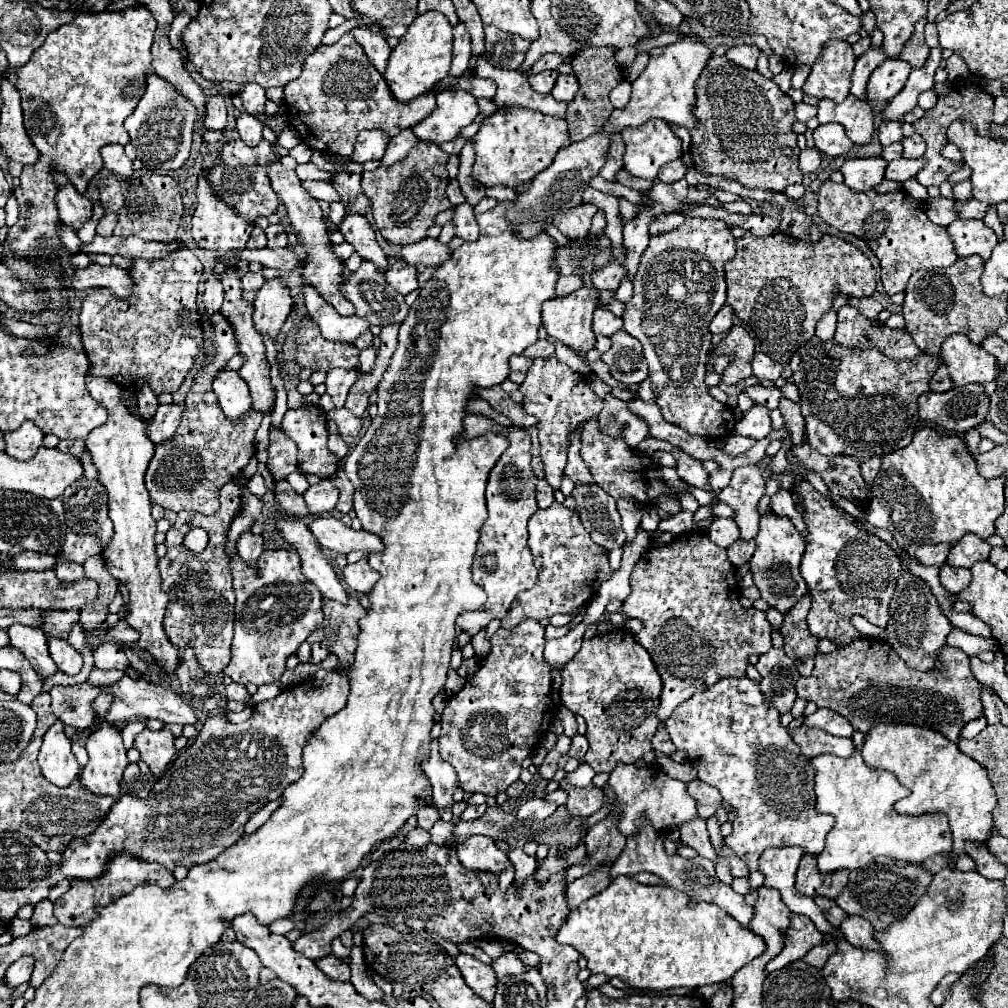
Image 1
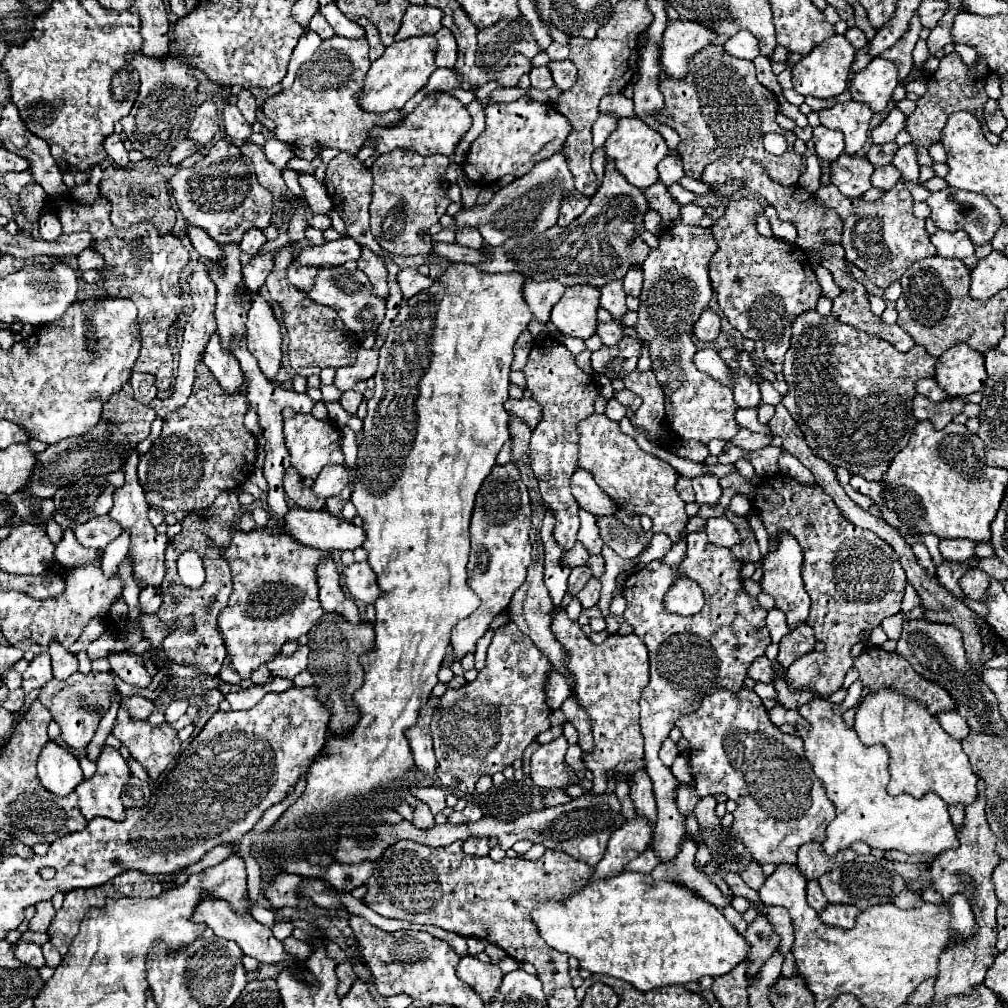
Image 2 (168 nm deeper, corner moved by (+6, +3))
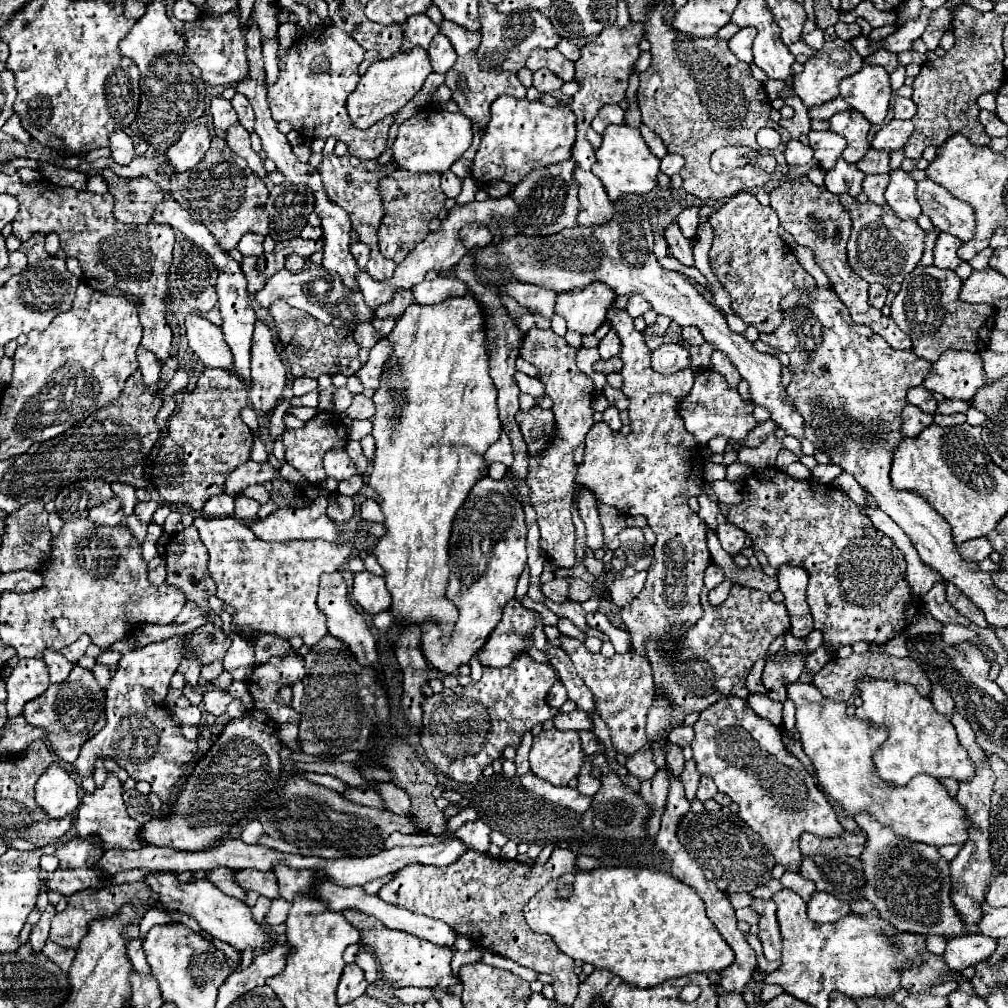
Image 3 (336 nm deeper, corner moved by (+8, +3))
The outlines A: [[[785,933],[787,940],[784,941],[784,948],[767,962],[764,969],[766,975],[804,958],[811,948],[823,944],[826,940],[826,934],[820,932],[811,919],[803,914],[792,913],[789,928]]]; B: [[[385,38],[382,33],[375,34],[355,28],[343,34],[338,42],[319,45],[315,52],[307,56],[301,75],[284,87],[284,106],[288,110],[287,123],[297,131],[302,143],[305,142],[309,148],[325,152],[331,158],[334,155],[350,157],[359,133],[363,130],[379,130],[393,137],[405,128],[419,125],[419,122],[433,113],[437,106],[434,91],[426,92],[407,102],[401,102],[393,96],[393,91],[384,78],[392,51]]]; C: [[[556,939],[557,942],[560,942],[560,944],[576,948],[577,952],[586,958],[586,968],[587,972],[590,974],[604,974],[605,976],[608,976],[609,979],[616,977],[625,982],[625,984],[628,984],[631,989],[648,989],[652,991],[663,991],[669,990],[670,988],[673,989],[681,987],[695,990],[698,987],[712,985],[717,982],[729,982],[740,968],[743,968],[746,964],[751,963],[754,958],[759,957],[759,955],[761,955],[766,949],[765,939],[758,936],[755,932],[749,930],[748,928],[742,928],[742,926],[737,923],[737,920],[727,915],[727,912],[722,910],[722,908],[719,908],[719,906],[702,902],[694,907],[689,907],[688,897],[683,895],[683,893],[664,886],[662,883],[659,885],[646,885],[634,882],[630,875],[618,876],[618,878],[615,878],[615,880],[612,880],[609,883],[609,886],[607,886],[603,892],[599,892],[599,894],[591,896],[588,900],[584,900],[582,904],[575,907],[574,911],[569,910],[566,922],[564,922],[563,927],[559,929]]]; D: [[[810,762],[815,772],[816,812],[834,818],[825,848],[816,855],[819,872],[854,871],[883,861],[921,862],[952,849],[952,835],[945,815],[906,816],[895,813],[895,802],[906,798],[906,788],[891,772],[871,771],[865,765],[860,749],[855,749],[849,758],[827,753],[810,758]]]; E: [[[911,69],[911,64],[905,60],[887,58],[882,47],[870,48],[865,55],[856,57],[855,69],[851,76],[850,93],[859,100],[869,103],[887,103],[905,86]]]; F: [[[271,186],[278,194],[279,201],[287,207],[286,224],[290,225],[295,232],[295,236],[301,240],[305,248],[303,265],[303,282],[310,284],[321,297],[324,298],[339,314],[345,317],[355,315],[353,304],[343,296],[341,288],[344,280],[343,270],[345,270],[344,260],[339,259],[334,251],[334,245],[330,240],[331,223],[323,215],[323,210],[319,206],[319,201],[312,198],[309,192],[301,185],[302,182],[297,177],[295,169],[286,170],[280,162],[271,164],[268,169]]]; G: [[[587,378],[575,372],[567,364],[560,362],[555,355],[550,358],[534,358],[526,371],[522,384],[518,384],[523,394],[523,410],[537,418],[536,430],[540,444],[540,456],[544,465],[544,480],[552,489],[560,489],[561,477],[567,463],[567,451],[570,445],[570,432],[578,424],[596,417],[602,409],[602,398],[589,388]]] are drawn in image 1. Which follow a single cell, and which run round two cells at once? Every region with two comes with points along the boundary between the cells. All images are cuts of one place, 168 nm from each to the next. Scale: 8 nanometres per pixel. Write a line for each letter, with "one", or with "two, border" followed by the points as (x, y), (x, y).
A: one
B: two, border (349, 31), (362, 46), (368, 61), (383, 75)
C: one
D: one
E: two, border (886, 57), (868, 77), (866, 84), (868, 100)
F: one
G: one

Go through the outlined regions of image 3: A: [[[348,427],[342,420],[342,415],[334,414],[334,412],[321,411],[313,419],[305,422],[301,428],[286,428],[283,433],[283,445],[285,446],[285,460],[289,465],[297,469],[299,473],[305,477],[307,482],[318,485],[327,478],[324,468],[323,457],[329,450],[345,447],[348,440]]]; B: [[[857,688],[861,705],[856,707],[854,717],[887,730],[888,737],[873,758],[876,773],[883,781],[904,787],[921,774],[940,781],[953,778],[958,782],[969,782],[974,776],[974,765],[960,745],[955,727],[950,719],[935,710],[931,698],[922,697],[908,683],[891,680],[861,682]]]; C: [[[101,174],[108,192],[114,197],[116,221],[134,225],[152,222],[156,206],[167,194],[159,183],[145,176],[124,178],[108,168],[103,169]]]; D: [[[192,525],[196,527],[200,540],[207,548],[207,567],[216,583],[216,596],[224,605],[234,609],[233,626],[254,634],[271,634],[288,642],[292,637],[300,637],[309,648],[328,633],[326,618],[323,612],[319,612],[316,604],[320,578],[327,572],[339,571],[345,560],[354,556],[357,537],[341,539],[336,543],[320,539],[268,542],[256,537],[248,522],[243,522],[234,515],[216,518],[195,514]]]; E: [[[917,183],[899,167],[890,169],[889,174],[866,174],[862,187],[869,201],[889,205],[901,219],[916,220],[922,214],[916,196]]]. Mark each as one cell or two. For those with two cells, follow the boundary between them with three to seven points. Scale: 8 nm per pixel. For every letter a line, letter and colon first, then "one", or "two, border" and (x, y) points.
A: one
B: one
C: one
D: one
E: two, border (888, 174), (888, 183), (883, 193), (886, 203)

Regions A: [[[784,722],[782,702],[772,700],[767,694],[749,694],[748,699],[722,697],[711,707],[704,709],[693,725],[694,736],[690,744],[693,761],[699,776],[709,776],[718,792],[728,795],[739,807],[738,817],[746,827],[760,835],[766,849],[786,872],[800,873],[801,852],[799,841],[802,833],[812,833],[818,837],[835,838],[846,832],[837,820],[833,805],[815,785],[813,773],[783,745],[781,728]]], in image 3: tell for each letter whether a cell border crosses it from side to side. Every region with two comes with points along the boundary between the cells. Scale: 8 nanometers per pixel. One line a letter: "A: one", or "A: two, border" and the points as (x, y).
A: two, border (746, 700), (747, 705), (753, 711), (780, 728)

